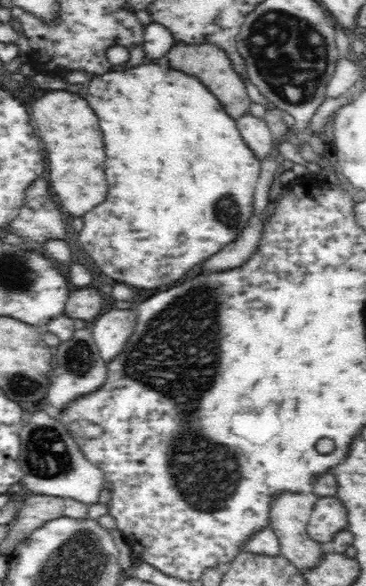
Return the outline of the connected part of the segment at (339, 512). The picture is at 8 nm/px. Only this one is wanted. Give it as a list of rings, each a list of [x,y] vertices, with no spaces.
[[[335,496],[320,497],[307,523],[307,535],[315,543],[325,547],[335,533],[347,527],[346,508]]]

